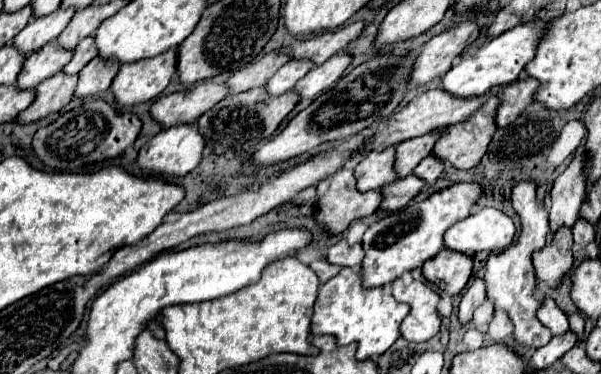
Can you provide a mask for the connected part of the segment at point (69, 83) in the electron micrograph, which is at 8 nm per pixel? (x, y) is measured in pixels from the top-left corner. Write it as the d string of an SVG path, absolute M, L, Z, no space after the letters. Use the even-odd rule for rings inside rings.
M65 71L55 73L37 87L37 99L25 111L21 111L17 121L33 123L47 117L49 113L63 109L71 101L75 87L77 87L77 75L65 75Z

